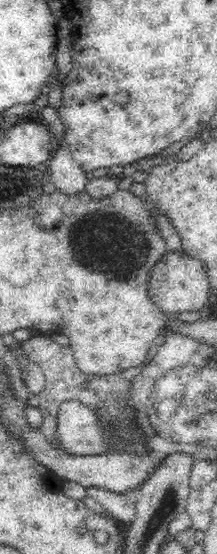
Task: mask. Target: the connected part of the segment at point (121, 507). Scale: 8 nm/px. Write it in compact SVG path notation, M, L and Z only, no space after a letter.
M97 487L86 488L87 497L98 501L103 507L103 514L108 517L115 518L117 521L130 523L134 518L136 511L136 494L119 495Z

